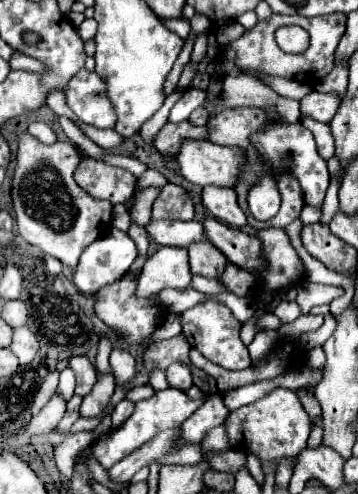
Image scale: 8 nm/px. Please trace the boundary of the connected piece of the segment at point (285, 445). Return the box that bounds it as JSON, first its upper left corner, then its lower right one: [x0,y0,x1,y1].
[228,388,310,462]

